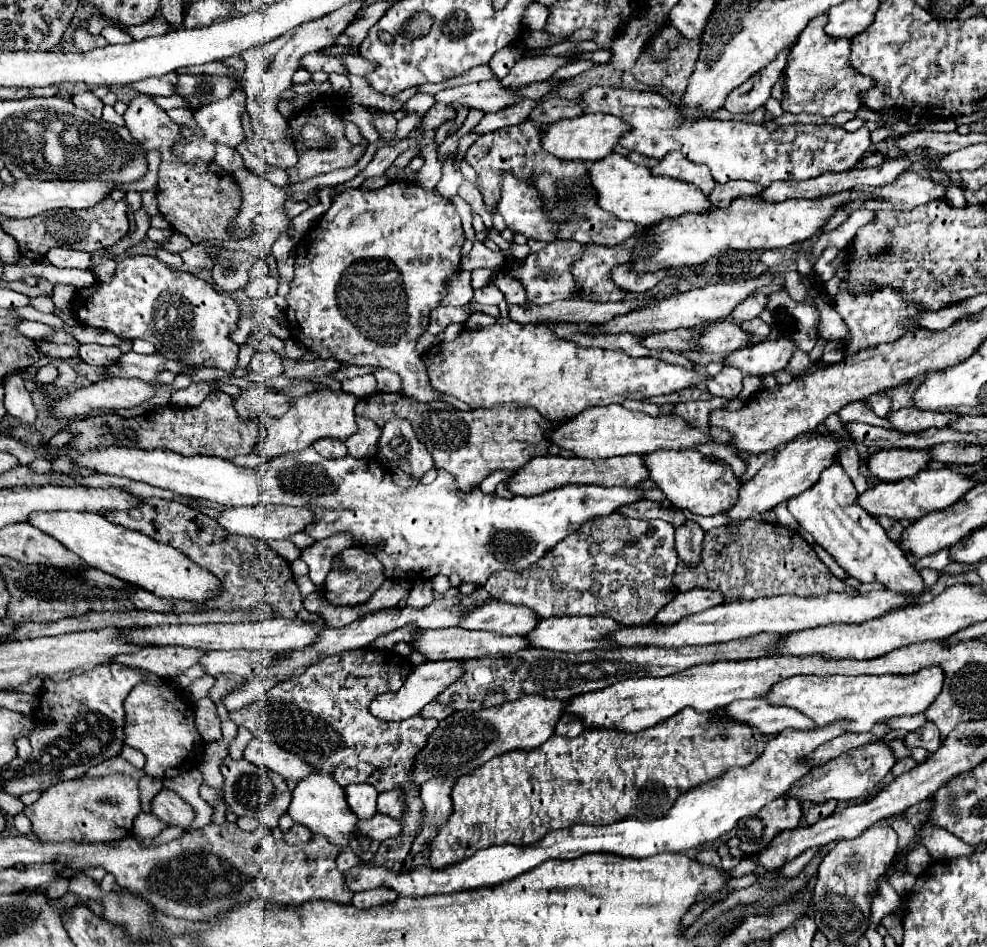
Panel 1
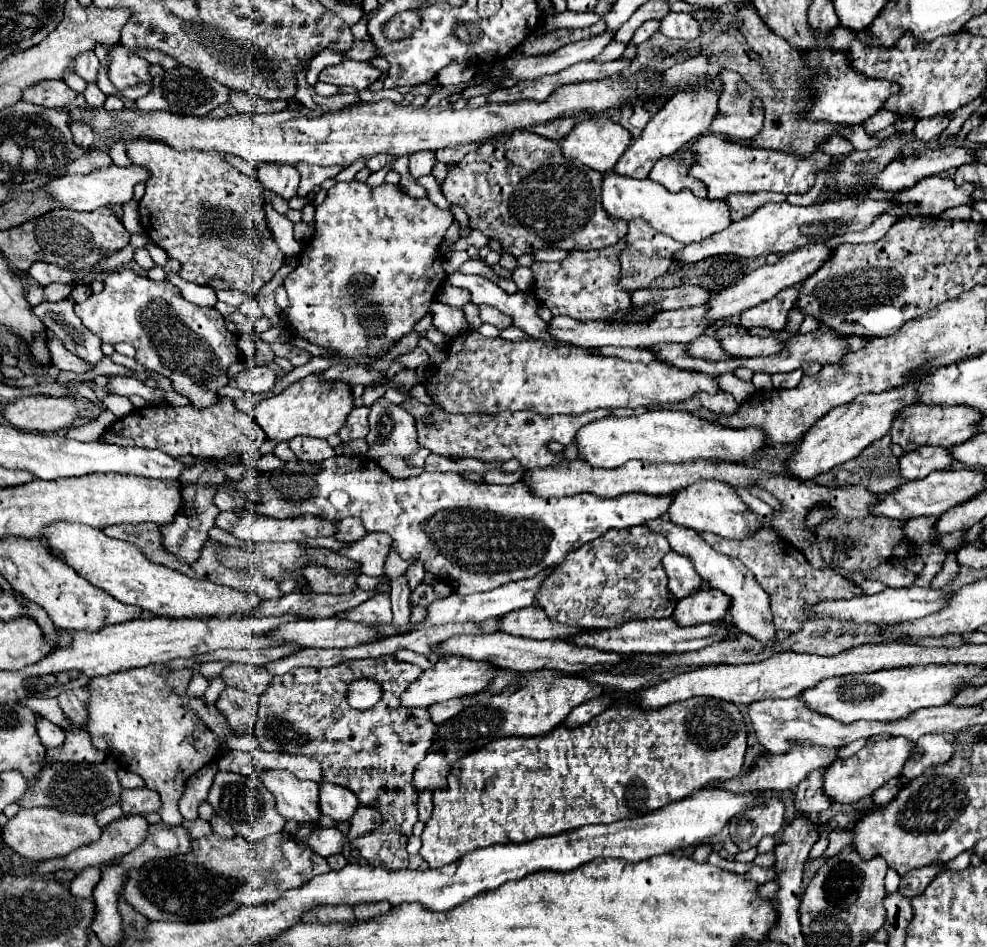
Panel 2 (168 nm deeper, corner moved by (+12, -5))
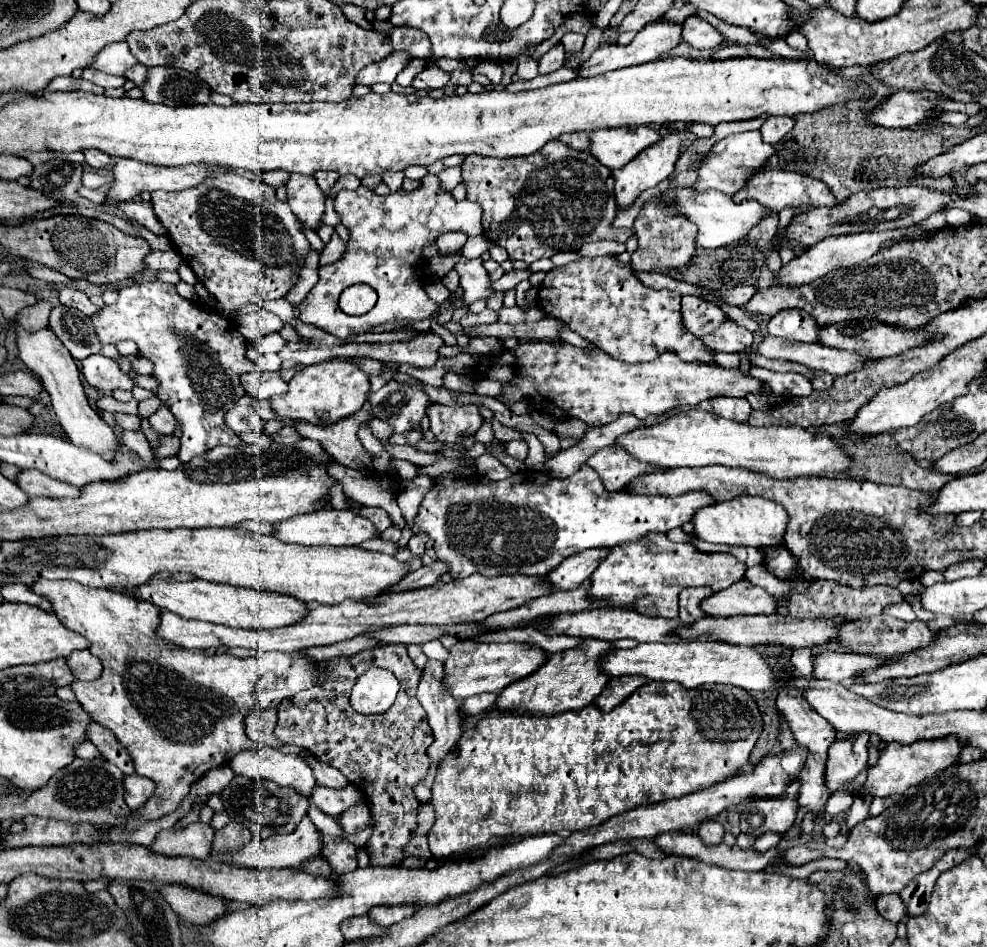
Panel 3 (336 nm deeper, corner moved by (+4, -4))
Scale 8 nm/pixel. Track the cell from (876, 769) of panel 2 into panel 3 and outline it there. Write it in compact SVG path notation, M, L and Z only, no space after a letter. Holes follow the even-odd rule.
M942 737L942 739L932 739L932 741L920 739L910 745L900 745L896 741L888 743L882 749L878 763L868 767L868 777L866 777L866 783L862 785L862 789L866 789L868 795L872 795L872 797L888 797L888 795L904 793L910 787L918 785L922 779L932 777L934 773L938 773L940 769L946 769L948 765L954 765L960 749L962 749L962 745L956 743L954 737Z

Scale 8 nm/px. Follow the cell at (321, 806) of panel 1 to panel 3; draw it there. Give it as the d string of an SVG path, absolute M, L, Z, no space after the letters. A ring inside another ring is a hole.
M272 747L262 751L238 753L232 757L230 767L236 775L244 777L266 777L280 787L292 787L300 791L300 795L310 797L316 785L312 777L312 769L300 761L298 755L284 755Z

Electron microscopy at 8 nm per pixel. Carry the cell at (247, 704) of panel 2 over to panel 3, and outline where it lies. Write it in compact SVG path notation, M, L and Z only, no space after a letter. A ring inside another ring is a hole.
M252 709L246 715L246 735L252 741L278 747L280 741L276 741L274 737L274 723L276 723L276 709Z

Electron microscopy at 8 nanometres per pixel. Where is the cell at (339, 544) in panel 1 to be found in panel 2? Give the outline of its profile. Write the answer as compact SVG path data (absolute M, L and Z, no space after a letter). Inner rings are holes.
M344 518L338 522L338 532L334 538L342 540L342 542L356 542L366 534L368 532L364 530L364 526L360 526L358 518Z

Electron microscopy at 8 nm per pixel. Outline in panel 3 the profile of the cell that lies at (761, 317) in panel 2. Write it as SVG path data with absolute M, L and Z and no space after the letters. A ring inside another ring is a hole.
M784 309L784 311L780 311L768 319L766 331L770 335L784 337L790 341L814 343L816 333L818 333L818 325L802 309Z

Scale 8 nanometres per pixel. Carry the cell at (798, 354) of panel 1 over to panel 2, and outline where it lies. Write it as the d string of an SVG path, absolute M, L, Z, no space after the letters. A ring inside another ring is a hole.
M801 369L788 373L776 373L772 376L772 384L774 384L775 389L792 389L800 383L801 378Z

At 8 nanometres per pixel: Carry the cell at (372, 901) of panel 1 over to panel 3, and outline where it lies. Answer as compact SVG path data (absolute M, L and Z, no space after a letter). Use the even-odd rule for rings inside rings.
M380 905L380 907L372 907L368 917L370 917L370 921L378 923L380 927L388 927L388 925L404 921L412 913L414 911L412 909L404 909L404 905Z

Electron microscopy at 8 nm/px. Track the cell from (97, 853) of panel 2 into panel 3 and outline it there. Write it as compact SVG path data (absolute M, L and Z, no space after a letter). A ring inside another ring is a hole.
M38 579L30 585L30 589L36 595L46 597L52 603L56 617L62 621L62 625L86 637L90 641L90 653L102 659L104 671L96 681L72 683L76 699L92 717L92 721L110 729L120 741L120 745L126 747L134 761L136 773L156 783L156 797L152 797L152 801L128 815L126 823L120 825L124 831L134 831L148 821L156 821L174 813L180 807L182 799L190 793L192 783L202 779L210 769L226 765L234 755L246 749L264 749L266 745L250 741L244 731L244 717L248 709L276 707L284 697L304 691L318 681L316 663L304 657L296 657L294 653L272 651L250 659L238 659L226 653L188 653L184 649L176 649L174 645L160 645L160 641L152 641L160 609L152 603L134 599L120 591L94 589L76 581L50 579Z

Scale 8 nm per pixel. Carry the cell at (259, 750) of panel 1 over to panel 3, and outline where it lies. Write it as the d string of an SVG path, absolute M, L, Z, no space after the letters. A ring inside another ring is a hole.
M302 751L300 757L302 757L302 761L306 761L306 763L310 765L310 769L314 771L314 777L316 777L316 783L318 783L318 785L322 785L322 787L334 787L334 789L342 789L344 785L350 785L350 781L348 781L338 769L334 769L332 765L318 761L314 755L310 755L310 753L306 753L306 751Z

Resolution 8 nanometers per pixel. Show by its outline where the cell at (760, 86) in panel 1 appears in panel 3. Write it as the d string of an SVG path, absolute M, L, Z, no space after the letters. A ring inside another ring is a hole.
M782 115L782 117L768 117L760 129L764 143L778 143L790 129L792 129L794 121L790 121L790 117Z

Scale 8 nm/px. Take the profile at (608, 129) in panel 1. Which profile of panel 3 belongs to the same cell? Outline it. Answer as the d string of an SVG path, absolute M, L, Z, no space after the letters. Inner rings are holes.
M646 125L596 129L590 135L590 155L608 169L620 169L658 139L660 133Z

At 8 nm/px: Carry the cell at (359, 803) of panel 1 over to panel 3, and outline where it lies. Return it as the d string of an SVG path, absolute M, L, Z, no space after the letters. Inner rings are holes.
M346 785L342 789L328 789L328 787L318 787L312 791L312 803L322 809L326 815L340 817L346 809L364 803L364 795L360 789L354 785Z

